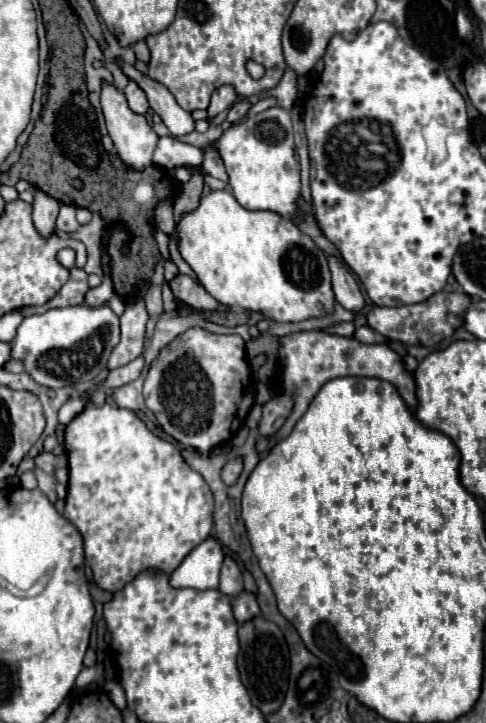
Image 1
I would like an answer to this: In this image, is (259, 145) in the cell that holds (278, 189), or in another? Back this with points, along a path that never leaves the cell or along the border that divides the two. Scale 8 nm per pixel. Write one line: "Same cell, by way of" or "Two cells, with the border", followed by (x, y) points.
Same cell, by way of (284, 176)

